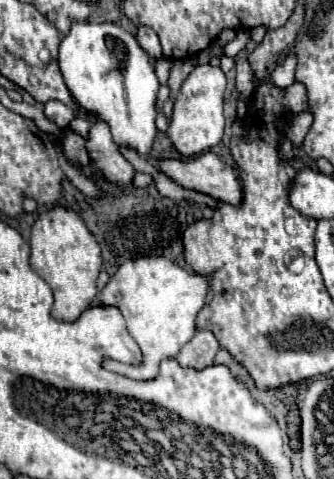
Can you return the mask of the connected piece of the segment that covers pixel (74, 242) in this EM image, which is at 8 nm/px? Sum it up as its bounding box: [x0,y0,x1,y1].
[29,205,101,321]

